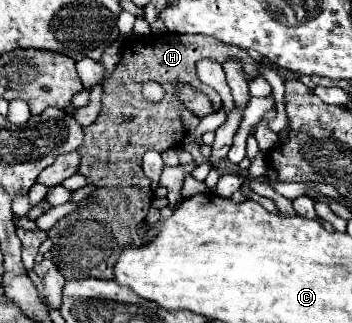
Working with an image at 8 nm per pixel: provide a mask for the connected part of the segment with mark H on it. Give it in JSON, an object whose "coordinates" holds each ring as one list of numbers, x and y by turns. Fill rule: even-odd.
{"coordinates":[[163,35,155,45,145,39,129,39,125,43,135,45,125,47,115,71,103,81,103,109,95,119,97,125,93,121,83,129,83,147,79,147,79,173,87,177,89,185,95,185,95,191,91,193,93,201,85,205,85,211,73,211,61,217,47,231,47,237,53,241,51,261,59,267,65,279,81,279,83,275,113,279,113,267,119,251,127,243,143,243,137,227,145,221,153,191,151,181,147,181,141,171,141,159,147,151,163,153,165,149,179,147,185,135,179,119,183,105,179,103,175,83,191,83,195,89,203,91,211,99,213,109,219,111,221,97,217,91,201,83,195,73,195,63,199,59,207,57,223,64,234,57,243,62,248,82,261,75,257,61,250,57,248,51,219,43,209,35],[145,81,157,81,163,85,165,97,161,103,149,103,143,99,141,87]]}

